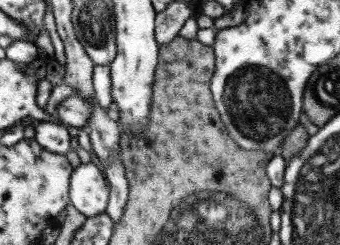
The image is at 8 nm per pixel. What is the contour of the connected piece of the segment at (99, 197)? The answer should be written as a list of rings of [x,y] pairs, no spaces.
[[[95,163],[77,165],[72,169],[70,182],[70,205],[87,218],[106,211],[110,190],[108,182]]]

